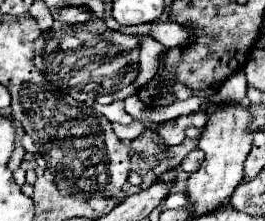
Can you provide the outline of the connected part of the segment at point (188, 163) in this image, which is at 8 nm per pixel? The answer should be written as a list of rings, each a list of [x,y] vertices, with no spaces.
[[[193,149],[193,151],[189,151],[189,155],[181,161],[181,169],[183,169],[185,173],[193,173],[193,171],[197,171],[197,167],[201,165],[201,159],[203,159],[201,149]]]

